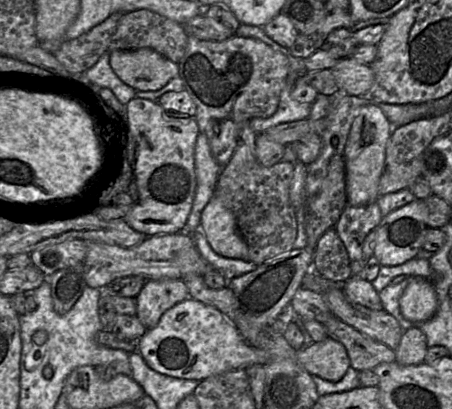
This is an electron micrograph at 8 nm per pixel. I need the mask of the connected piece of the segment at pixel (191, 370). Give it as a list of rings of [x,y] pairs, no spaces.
[[[192,297],[164,312],[158,324],[138,339],[137,352],[159,373],[200,382],[238,368],[271,362],[271,354],[248,344],[221,311]]]

